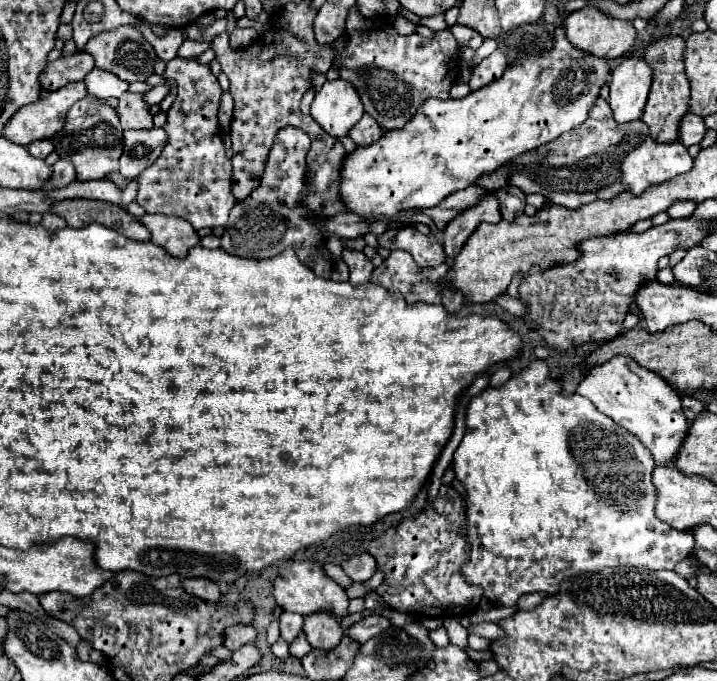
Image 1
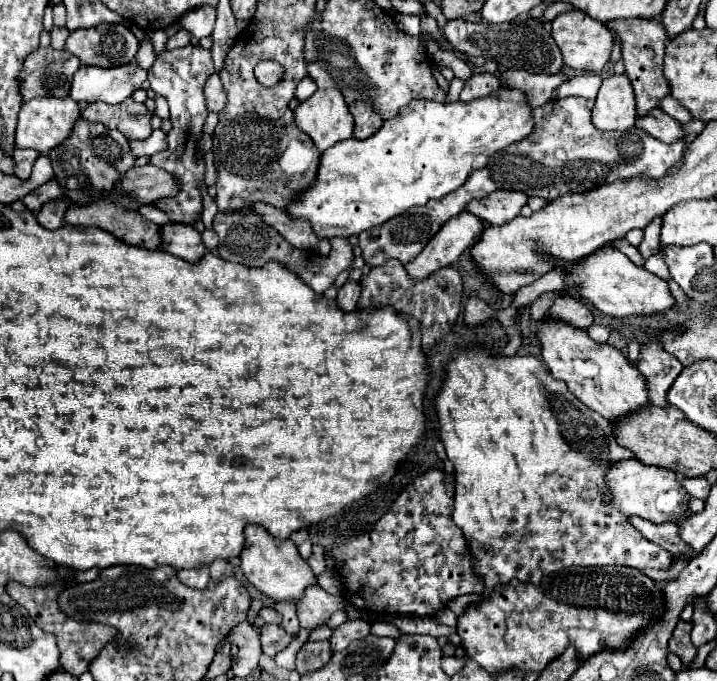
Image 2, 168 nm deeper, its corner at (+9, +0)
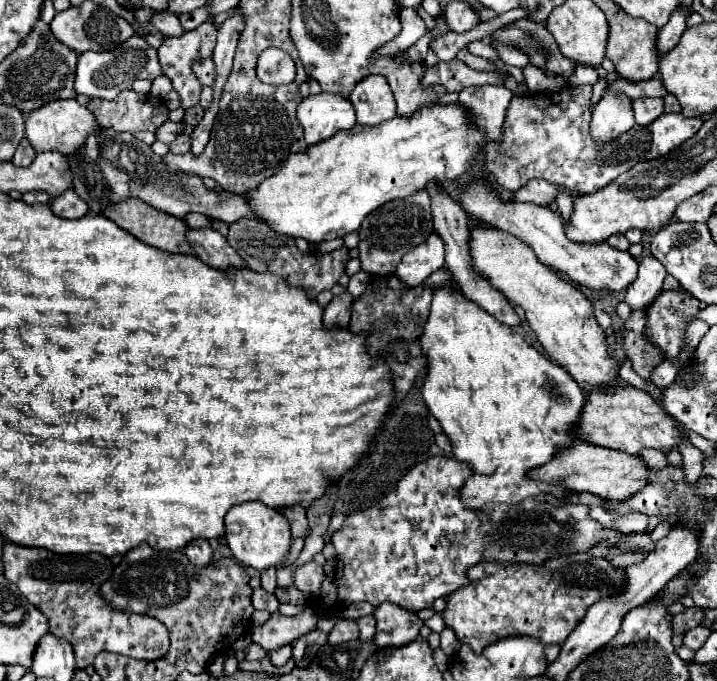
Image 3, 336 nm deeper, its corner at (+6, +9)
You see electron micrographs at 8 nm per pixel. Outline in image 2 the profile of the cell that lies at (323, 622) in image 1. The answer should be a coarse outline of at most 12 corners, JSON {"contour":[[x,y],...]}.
{"contour":[[311,586],[297,602],[301,628],[321,626],[343,598]]}

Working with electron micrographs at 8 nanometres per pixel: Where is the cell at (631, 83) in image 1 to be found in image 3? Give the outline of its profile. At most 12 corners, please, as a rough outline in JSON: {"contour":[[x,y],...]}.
{"contour":[[608,89],[592,109],[598,143],[632,129],[632,99]]}

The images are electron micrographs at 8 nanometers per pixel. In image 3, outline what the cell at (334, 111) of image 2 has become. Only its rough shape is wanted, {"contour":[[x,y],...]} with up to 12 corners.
{"contour":[[322,91],[296,113],[308,145],[356,125],[352,103]]}

